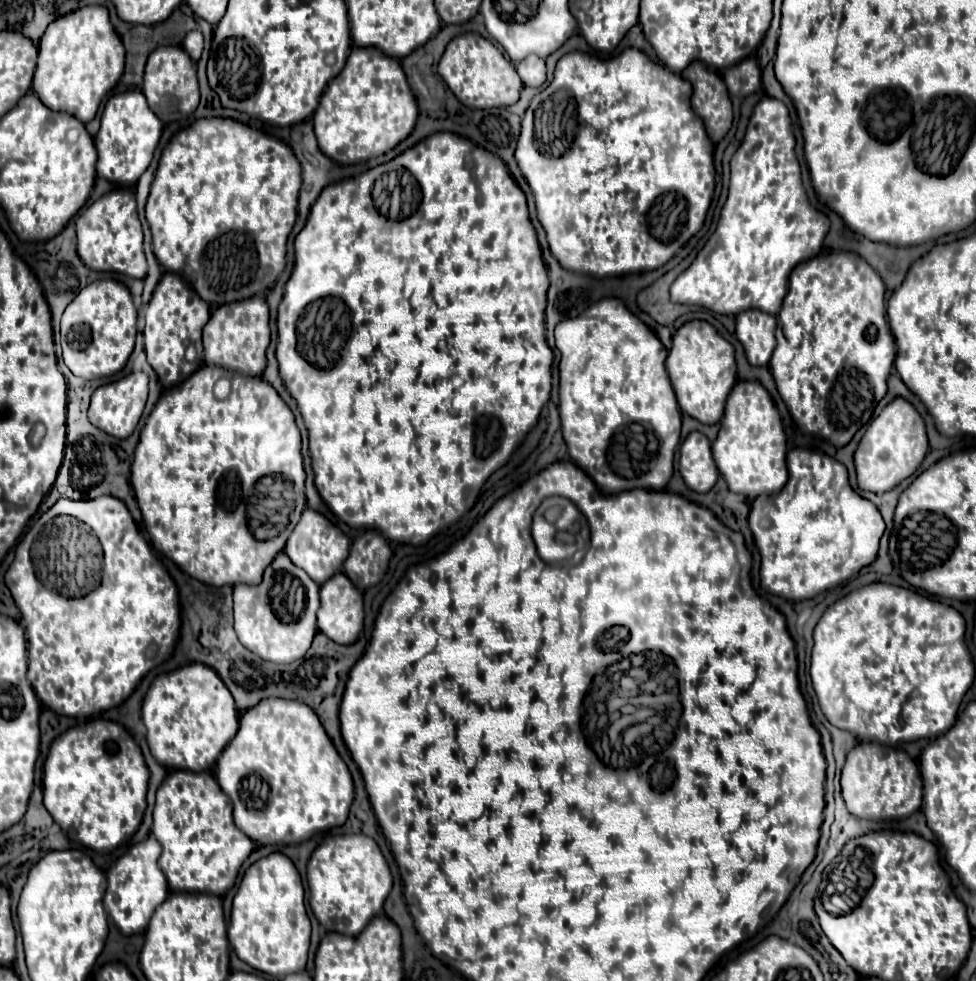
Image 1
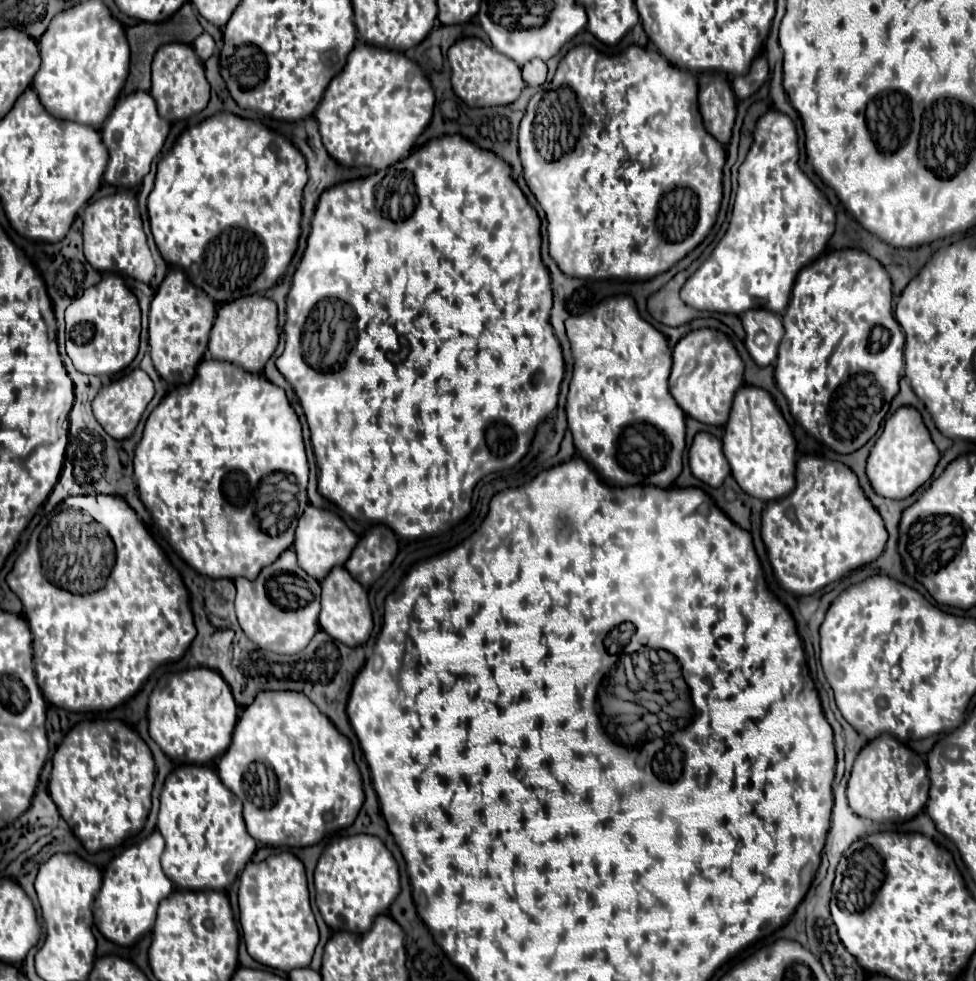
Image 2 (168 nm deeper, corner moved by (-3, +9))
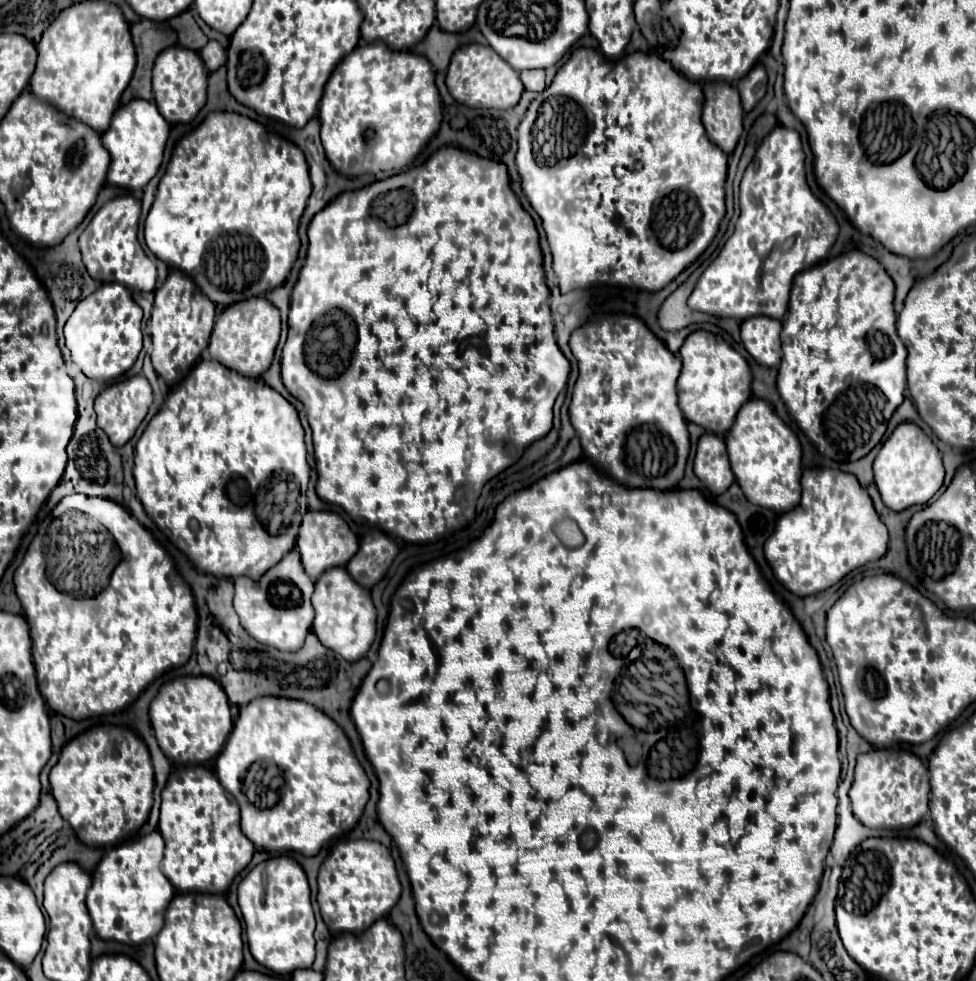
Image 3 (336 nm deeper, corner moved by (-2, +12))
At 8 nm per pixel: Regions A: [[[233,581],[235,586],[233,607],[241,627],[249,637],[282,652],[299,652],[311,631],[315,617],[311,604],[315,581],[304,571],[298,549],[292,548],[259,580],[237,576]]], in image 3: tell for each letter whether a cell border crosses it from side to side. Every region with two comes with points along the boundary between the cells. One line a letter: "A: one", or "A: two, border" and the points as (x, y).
A: one

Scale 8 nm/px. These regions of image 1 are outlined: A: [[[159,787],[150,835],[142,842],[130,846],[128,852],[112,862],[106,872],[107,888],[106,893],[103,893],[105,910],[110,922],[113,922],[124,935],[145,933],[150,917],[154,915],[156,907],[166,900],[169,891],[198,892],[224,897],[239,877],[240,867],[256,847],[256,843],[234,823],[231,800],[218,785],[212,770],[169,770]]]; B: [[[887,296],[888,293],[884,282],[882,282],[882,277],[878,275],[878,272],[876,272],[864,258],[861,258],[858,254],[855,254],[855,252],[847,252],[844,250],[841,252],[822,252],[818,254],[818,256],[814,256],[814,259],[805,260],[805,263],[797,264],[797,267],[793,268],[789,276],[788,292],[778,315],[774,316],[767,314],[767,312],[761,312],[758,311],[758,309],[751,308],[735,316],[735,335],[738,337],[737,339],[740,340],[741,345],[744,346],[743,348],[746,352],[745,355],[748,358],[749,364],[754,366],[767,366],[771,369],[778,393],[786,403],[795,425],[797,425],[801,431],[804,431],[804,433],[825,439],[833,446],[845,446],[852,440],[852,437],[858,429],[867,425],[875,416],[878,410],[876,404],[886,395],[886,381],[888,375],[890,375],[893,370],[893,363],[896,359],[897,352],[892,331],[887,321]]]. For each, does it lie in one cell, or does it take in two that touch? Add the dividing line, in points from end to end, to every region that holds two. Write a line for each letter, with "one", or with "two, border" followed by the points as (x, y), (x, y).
A: two, border (152, 833), (160, 845), (157, 865), (165, 877), (169, 890)
B: two, border (775, 316), (776, 328), (774, 337), (776, 342), (767, 365)

